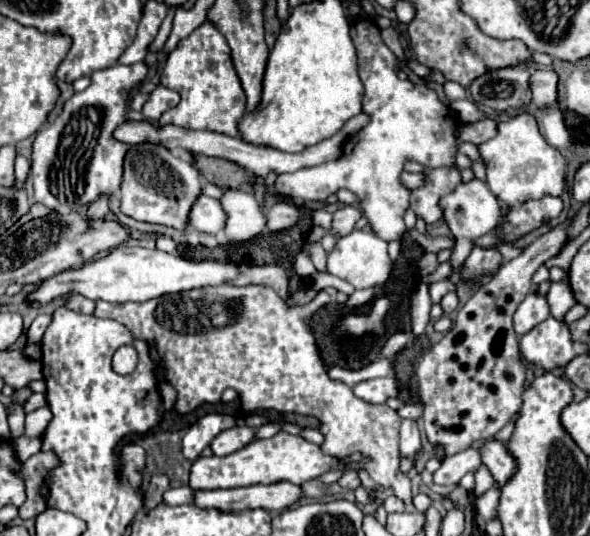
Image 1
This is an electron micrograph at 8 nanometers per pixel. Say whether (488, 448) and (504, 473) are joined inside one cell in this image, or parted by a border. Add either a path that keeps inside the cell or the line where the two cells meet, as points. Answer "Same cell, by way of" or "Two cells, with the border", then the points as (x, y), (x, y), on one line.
Same cell, by way of (498, 468)

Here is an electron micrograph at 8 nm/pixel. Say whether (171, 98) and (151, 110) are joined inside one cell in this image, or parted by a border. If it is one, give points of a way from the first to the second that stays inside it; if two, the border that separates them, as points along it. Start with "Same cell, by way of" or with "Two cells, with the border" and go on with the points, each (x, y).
Same cell, by way of (159, 93)

